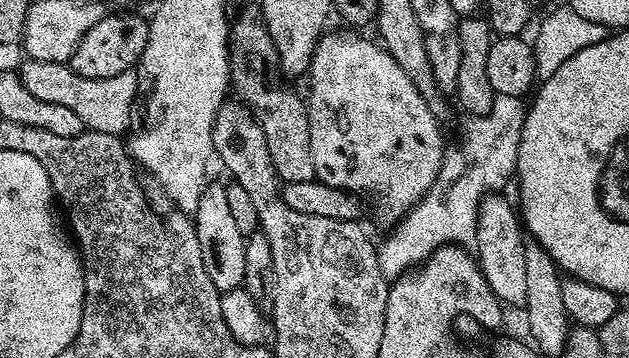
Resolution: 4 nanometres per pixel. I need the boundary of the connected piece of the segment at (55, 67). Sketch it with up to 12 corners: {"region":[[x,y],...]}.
{"region":[[26,59],[23,86],[43,102],[67,106],[90,132],[121,136],[113,88],[125,108],[137,96],[137,72],[83,78],[68,64]]}

